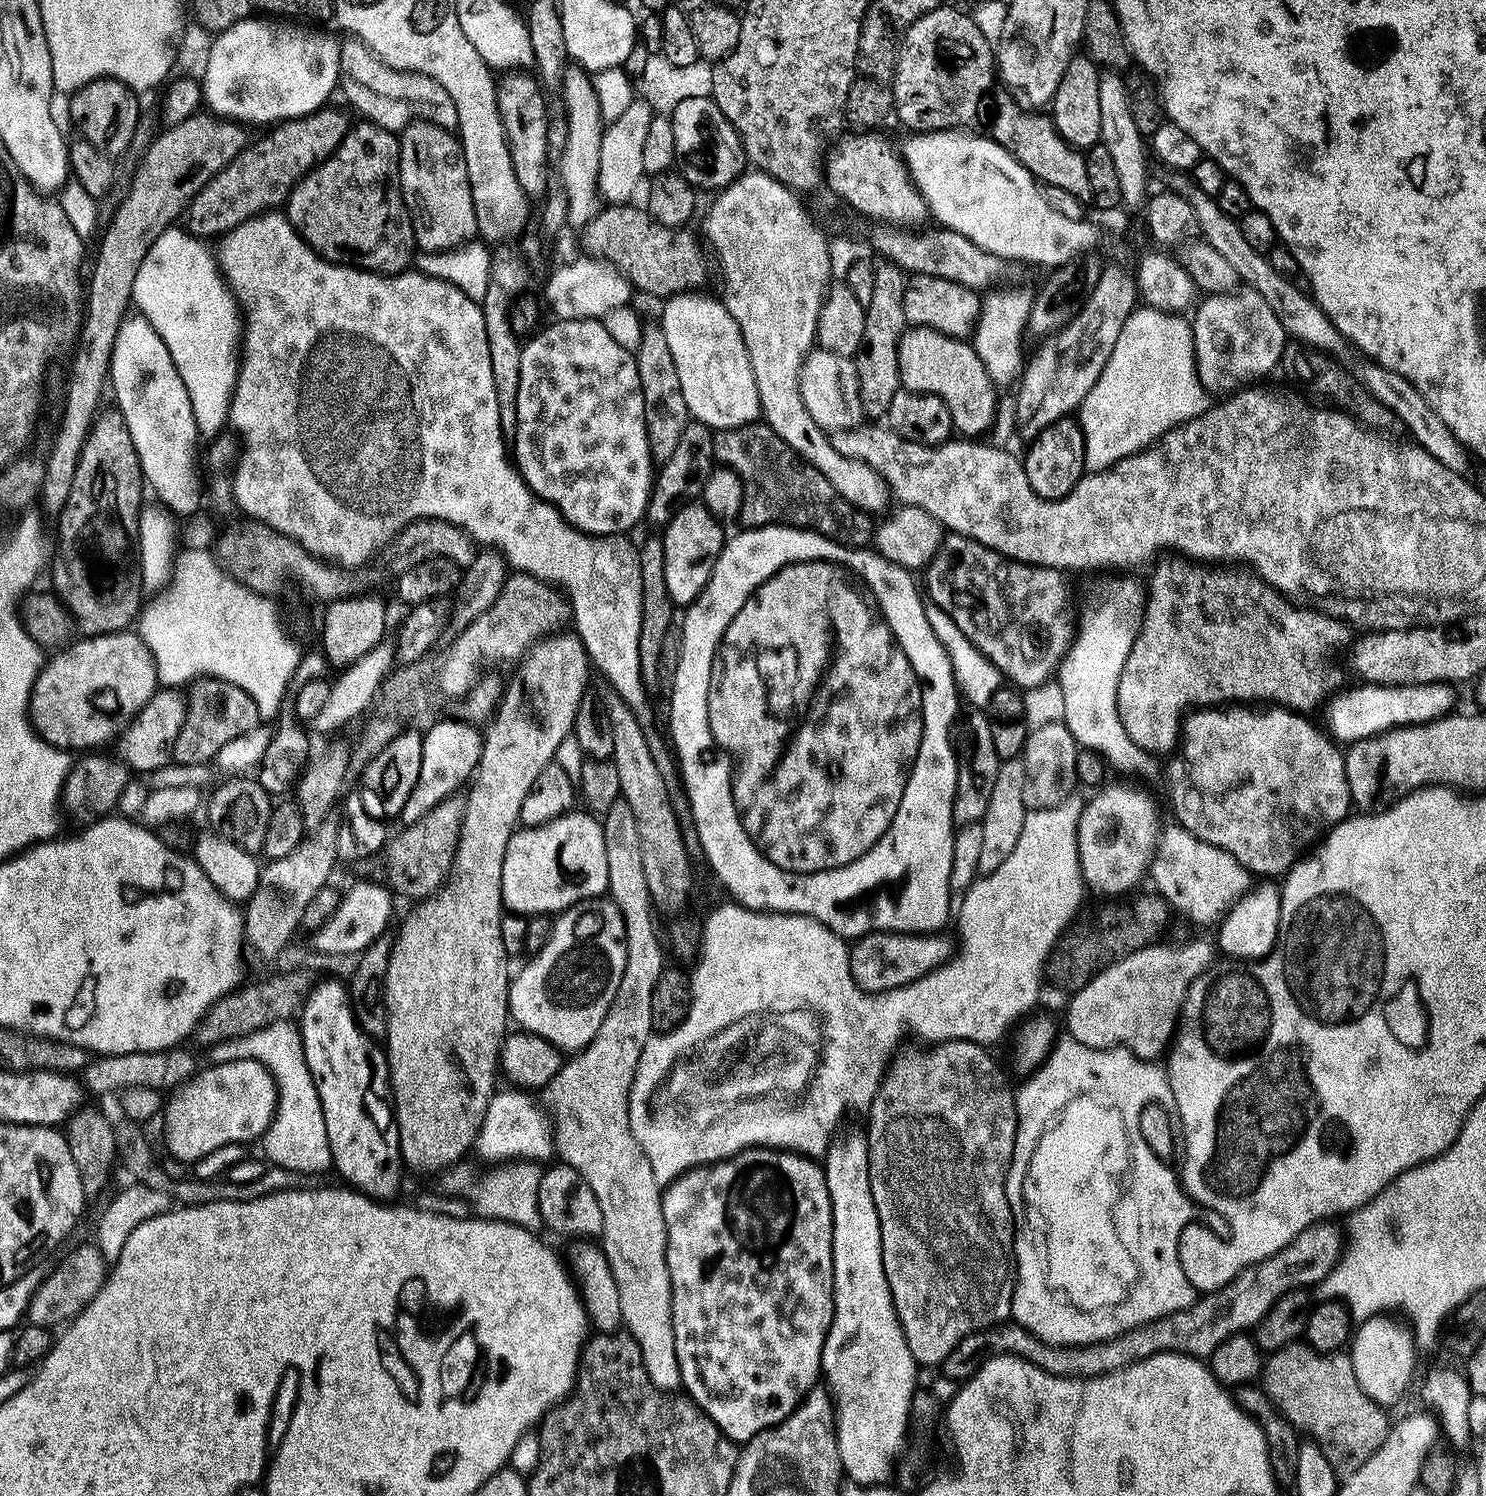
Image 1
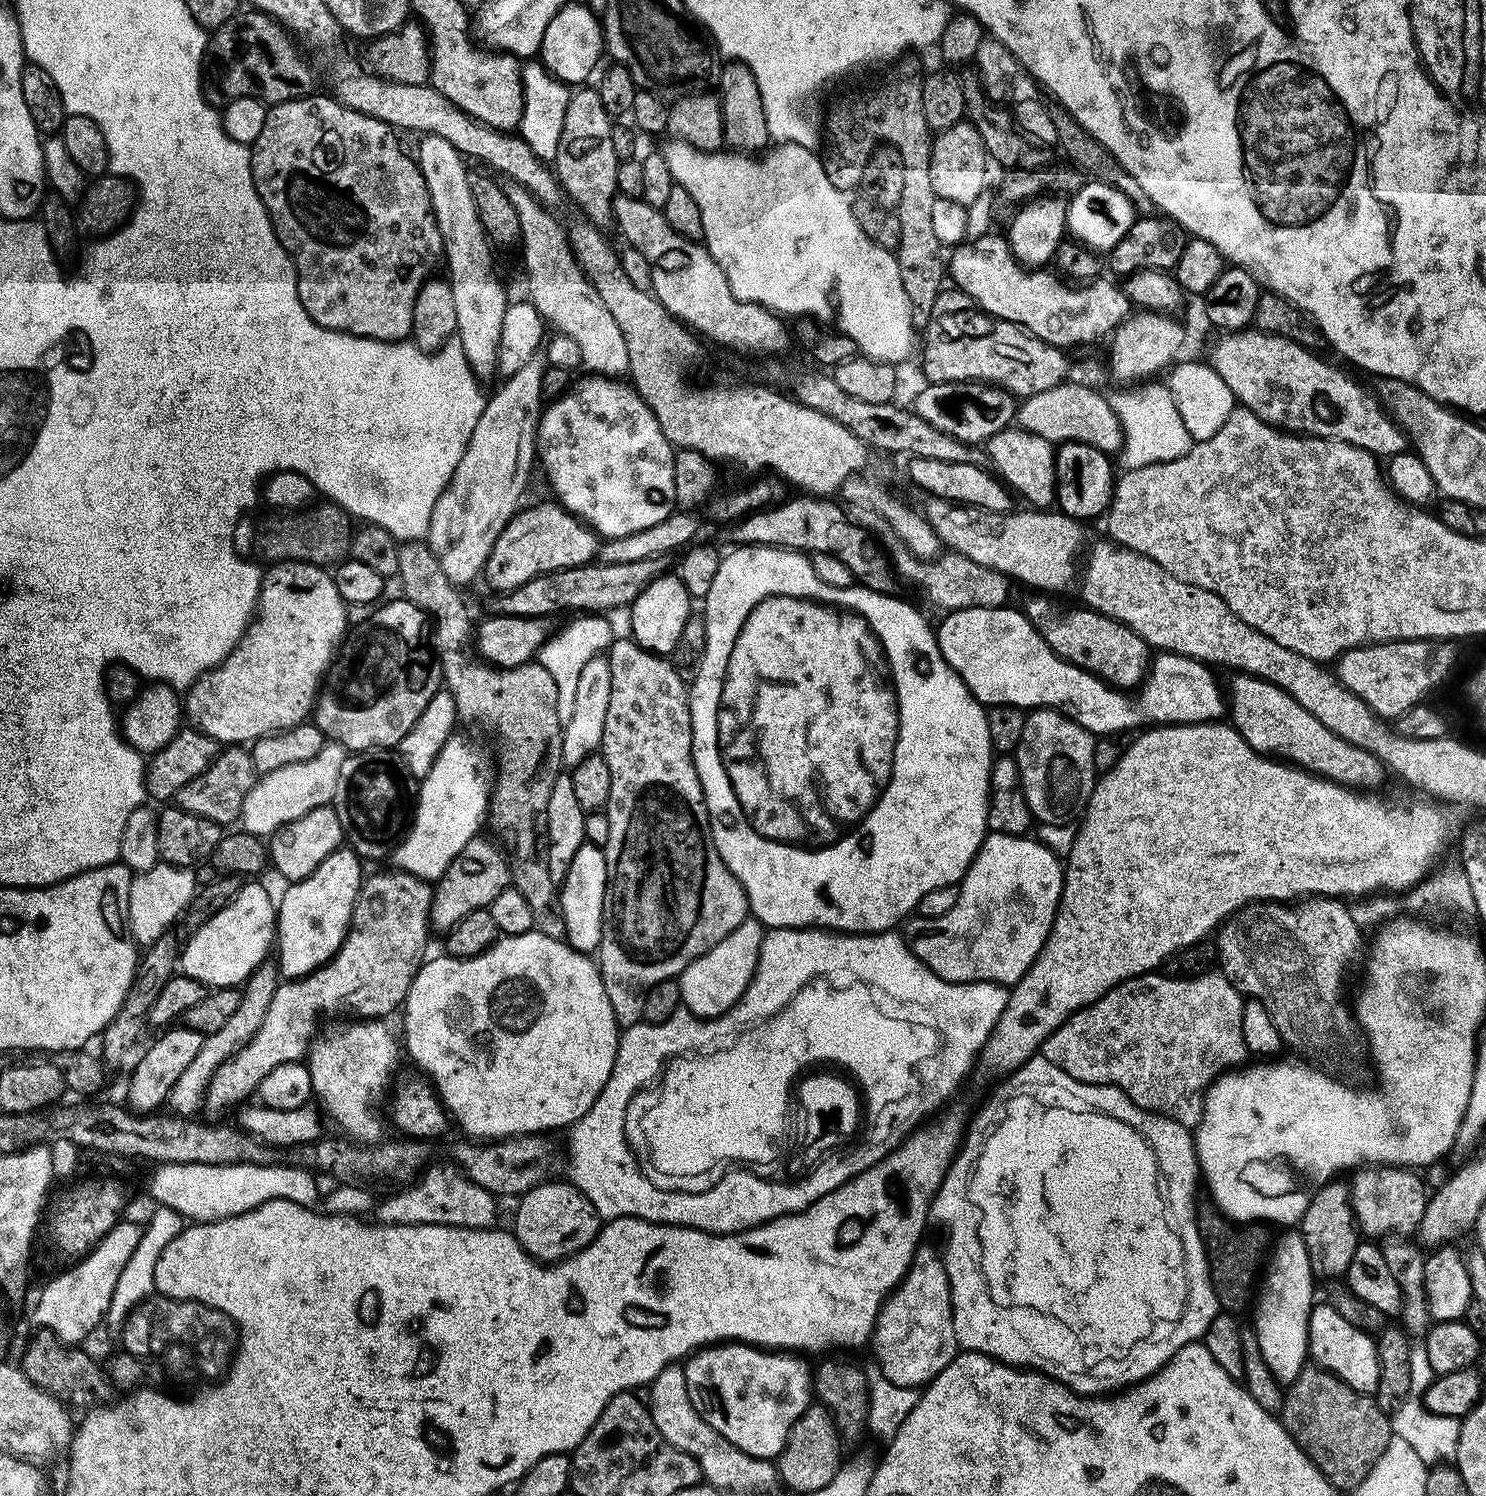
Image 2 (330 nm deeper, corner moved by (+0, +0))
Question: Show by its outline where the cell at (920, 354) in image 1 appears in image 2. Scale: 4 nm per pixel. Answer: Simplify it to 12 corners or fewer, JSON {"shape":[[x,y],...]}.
{"shape":[[1009,426],[988,439],[995,475],[1033,509],[1056,499],[1046,438]]}

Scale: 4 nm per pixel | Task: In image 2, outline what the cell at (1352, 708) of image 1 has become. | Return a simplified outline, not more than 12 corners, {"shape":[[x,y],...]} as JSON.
{"shape":[[1010,606],[949,611],[939,650],[985,706],[1054,708],[1097,738],[1216,722],[1201,660],[1157,651],[1129,694]]}

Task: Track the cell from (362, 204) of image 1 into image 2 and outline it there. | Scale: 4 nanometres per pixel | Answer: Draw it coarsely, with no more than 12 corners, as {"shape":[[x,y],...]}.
{"shape":[[267,109],[254,186],[318,326],[412,335],[444,243],[391,124]]}

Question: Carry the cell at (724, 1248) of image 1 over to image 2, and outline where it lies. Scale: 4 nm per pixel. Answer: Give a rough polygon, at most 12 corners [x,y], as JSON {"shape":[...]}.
{"shape":[[710,1344],[683,1361],[698,1414],[775,1461],[814,1400],[803,1355]]}

